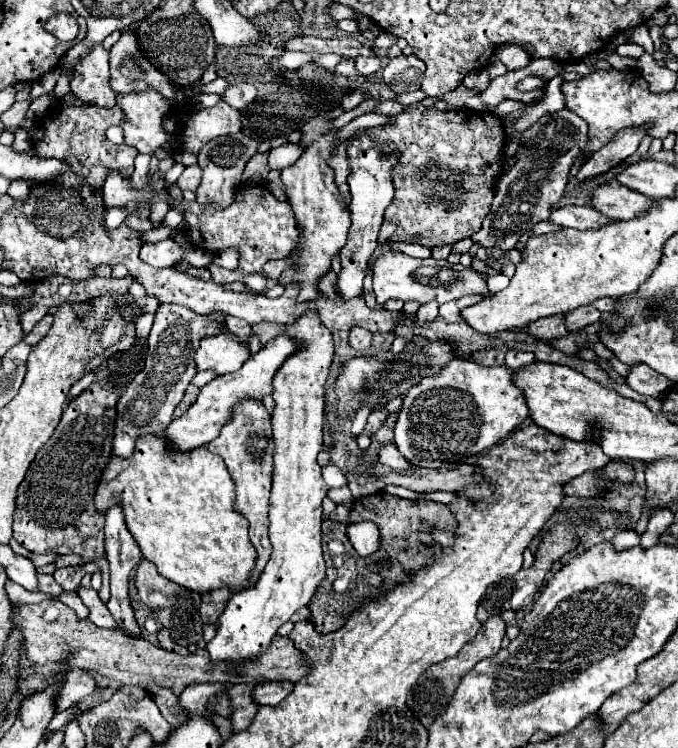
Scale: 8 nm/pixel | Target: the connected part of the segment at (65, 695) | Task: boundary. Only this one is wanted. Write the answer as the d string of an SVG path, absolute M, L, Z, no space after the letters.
M74 668L64 678L64 684L62 684L60 692L58 692L56 706L58 706L58 710L66 710L66 708L82 702L84 698L88 698L94 690L96 690L94 672Z

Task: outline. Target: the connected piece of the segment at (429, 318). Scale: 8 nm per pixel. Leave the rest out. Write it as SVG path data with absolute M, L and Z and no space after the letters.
M430 302L430 304L420 306L416 318L418 318L416 324L430 324L430 322L434 322L434 320L438 318L438 304L436 304L436 302L434 302L434 304Z

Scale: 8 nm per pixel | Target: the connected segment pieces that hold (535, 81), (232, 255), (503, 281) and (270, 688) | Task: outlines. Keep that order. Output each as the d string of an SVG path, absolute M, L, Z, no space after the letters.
M528 76L528 78L524 78L522 82L516 84L516 90L518 92L528 92L528 90L534 90L534 88L544 88L544 78Z
M226 250L226 252L220 252L214 256L212 260L214 264L222 266L222 268L228 268L228 270L236 270L238 268L238 252L236 250Z
M494 274L494 276L488 276L488 278L486 278L486 282L488 282L488 288L490 288L490 292L494 294L494 292L500 292L500 290L504 290L504 288L508 286L510 278L508 278L506 274Z
M262 682L254 690L254 700L262 706L264 704L276 706L286 698L286 694L290 694L292 688L294 688L294 682Z

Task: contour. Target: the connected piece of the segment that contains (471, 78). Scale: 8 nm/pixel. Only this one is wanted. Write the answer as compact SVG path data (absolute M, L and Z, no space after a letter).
M478 70L468 73L462 82L467 88L477 88L483 91L489 86L490 76L486 70Z

